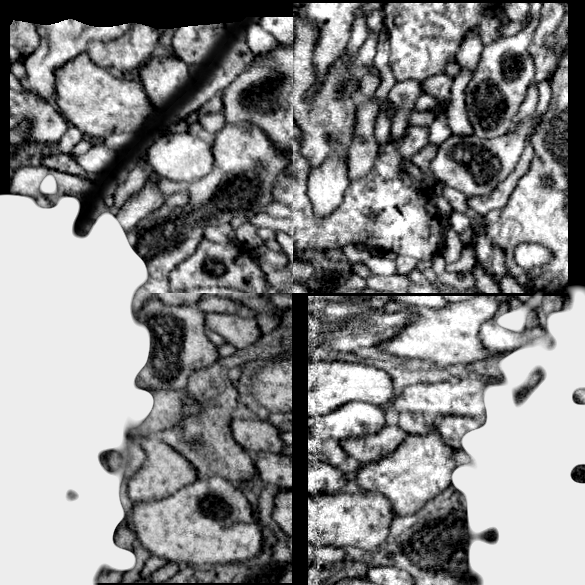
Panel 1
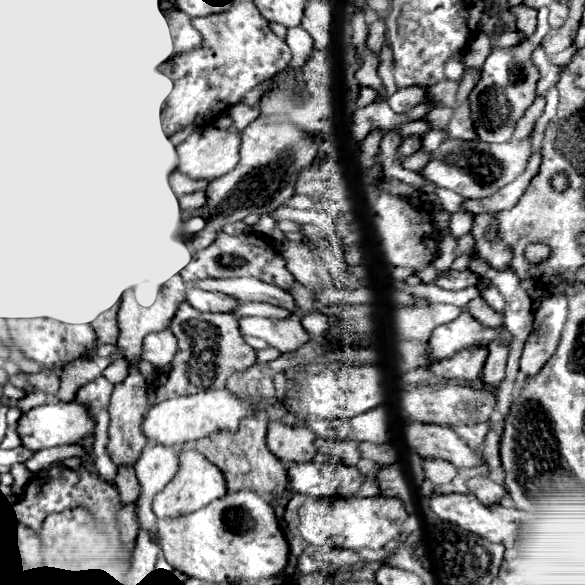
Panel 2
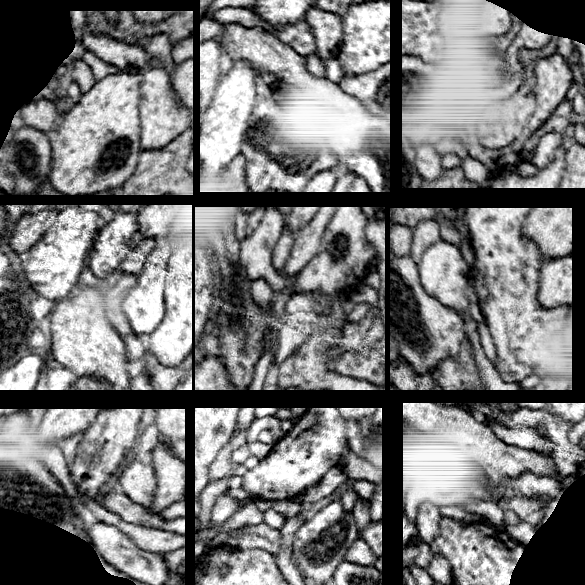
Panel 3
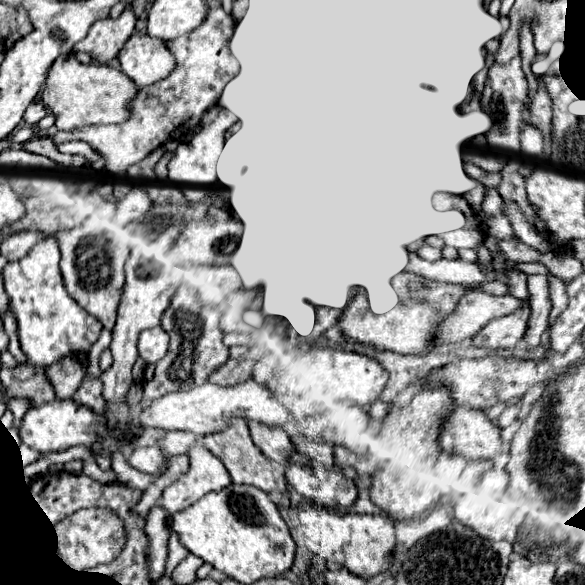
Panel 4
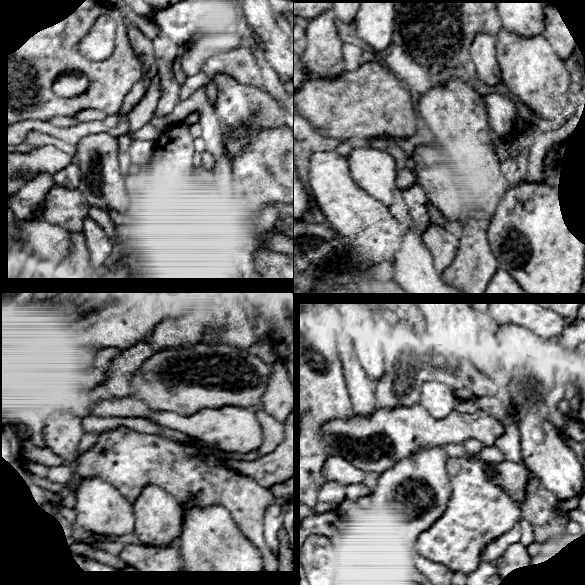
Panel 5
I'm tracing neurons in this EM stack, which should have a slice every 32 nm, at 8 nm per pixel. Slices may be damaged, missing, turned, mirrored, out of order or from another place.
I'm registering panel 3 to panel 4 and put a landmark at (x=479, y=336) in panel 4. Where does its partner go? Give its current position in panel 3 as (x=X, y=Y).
(x=147, y=462)

